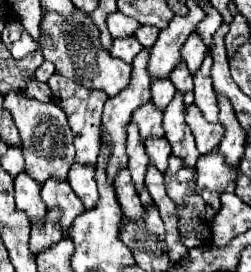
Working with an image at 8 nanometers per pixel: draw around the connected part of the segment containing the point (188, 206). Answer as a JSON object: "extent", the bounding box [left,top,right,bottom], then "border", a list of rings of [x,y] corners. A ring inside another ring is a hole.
{"extent":[164,156,214,248],"border":[[[170,156],[168,160],[168,170],[164,174],[166,182],[166,192],[176,204],[176,214],[178,214],[178,232],[182,236],[182,242],[186,248],[196,248],[196,246],[208,246],[212,240],[212,220],[214,220],[214,210],[210,204],[202,200],[202,196],[196,192],[196,170],[186,166],[178,156]]]}

